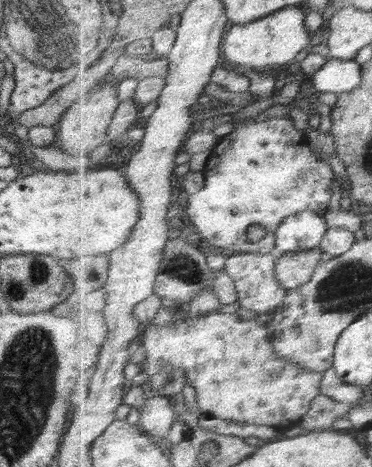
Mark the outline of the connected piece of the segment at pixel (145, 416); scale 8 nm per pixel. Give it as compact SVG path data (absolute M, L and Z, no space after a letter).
M148 394L145 407L140 413L138 425L163 443L166 443L168 433L172 431L172 425L179 417L173 402L171 397L165 395Z

